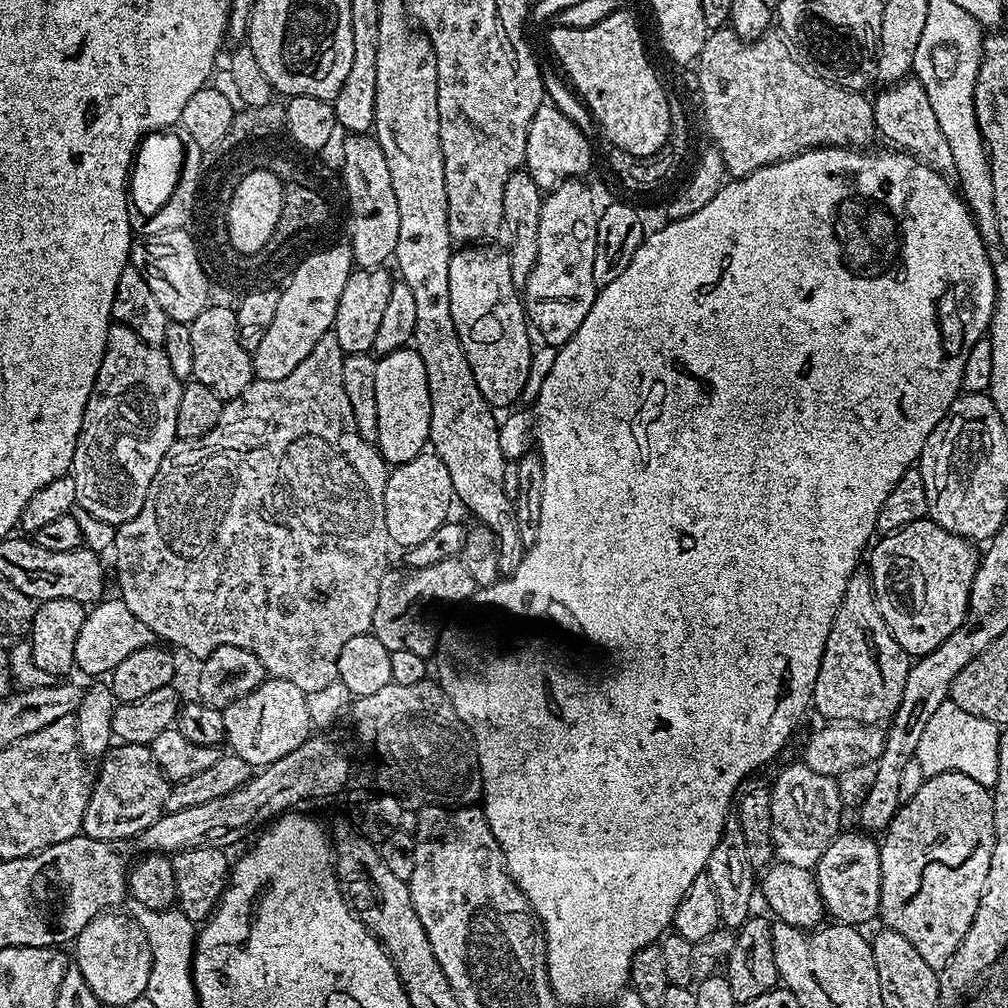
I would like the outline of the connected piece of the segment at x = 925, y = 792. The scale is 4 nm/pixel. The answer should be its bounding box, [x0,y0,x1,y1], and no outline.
[879,772,996,970]

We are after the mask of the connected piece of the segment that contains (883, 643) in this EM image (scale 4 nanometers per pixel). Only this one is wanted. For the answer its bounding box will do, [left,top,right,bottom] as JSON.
[811,572,909,722]

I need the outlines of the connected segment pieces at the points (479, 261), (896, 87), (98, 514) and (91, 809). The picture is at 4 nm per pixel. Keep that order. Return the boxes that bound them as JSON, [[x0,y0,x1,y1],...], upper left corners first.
[[450,242,534,410],[873,78,955,178],[70,323,182,526],[83,743,170,842]]

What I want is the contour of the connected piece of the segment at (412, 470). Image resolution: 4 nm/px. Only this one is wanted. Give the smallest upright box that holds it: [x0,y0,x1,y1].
[384,450,454,550]

